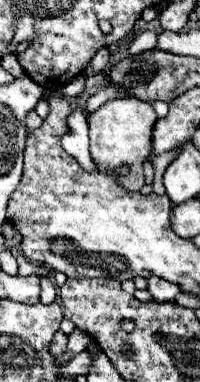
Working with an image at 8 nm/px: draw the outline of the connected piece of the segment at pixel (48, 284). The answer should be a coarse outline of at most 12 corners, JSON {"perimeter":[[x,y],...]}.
{"perimeter":[[42,278],[40,302],[56,300],[56,286],[50,278]]}

